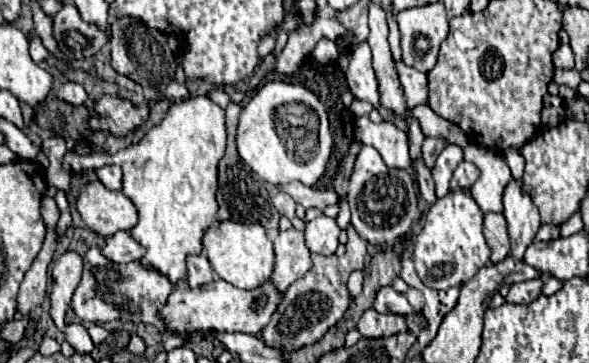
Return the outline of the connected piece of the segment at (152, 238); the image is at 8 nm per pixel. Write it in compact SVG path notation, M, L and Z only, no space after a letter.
M190 98L180 104L174 104L166 118L154 126L138 144L132 144L120 152L112 154L74 154L66 152L62 158L64 172L74 170L94 170L102 164L118 164L124 172L122 176L122 192L134 202L138 210L138 222L130 230L130 236L144 246L144 258L140 260L144 266L164 274L172 284L186 280L186 258L190 254L202 252L202 234L216 220L218 204L218 160L224 156L226 146L226 128L224 128L224 110L218 108L210 98Z

